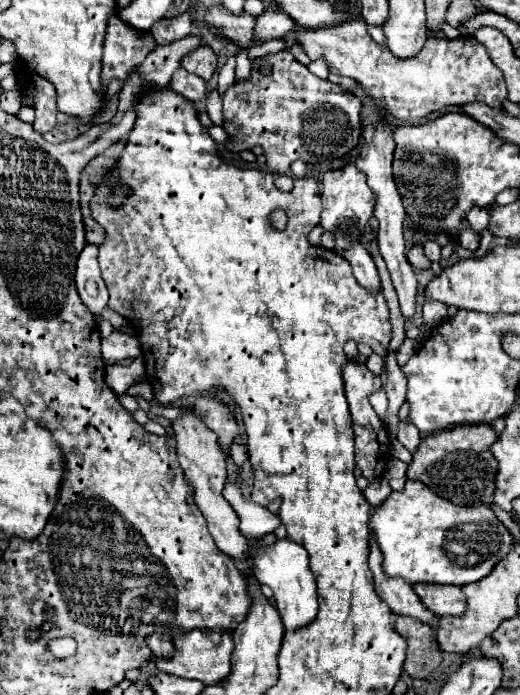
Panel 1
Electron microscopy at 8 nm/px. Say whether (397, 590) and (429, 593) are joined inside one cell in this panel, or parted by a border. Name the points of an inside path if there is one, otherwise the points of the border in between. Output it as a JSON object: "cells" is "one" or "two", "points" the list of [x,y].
{"cells":"two","points":[[413,586],[413,590],[418,594],[421,602],[431,612],[440,617]]}

